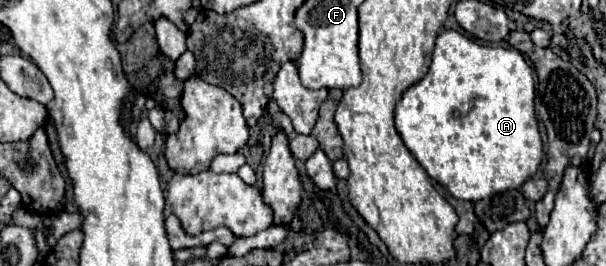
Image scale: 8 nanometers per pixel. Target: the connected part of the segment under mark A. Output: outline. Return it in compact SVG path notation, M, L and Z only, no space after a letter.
M444 30L436 38L428 74L404 90L402 98L396 102L396 130L428 176L446 186L458 200L476 202L496 192L520 188L536 174L544 156L534 114L533 75L533 69L515 48L476 44L460 32Z

